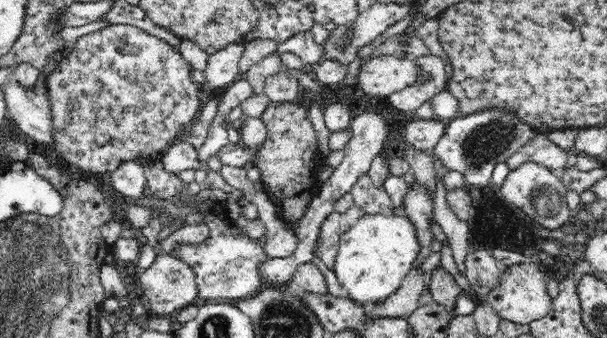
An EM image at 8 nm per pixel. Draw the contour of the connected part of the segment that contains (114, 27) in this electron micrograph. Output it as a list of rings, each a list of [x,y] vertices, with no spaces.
[[[110,24],[106,28],[100,28],[98,32],[90,32],[86,36],[80,36],[75,41],[75,46],[67,57],[63,58],[56,69],[48,76],[45,84],[46,95],[50,101],[50,113],[52,113],[54,134],[54,152],[56,156],[66,162],[76,166],[82,172],[92,172],[94,174],[104,174],[104,172],[115,171],[124,161],[132,160],[140,163],[146,161],[160,162],[166,148],[178,140],[180,131],[186,126],[190,126],[196,119],[198,111],[201,109],[200,95],[202,94],[201,85],[190,77],[191,66],[182,58],[178,48],[174,48],[165,40],[151,33],[144,32],[142,28],[134,27],[130,24]]]

